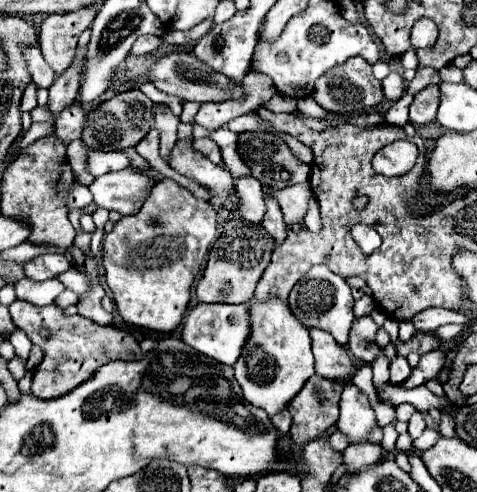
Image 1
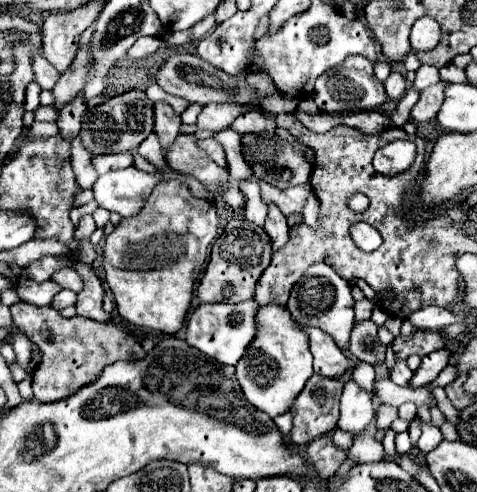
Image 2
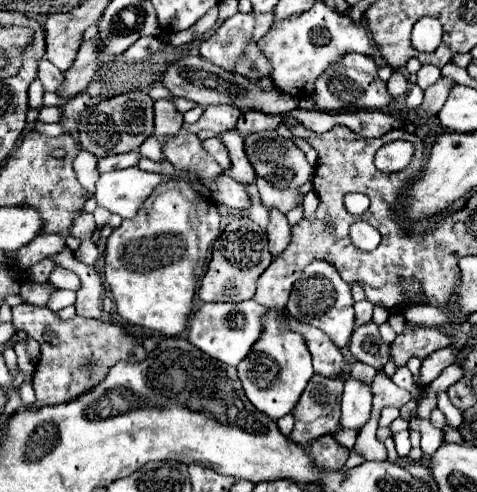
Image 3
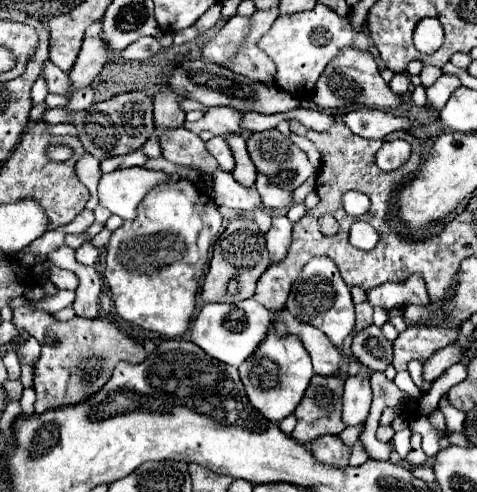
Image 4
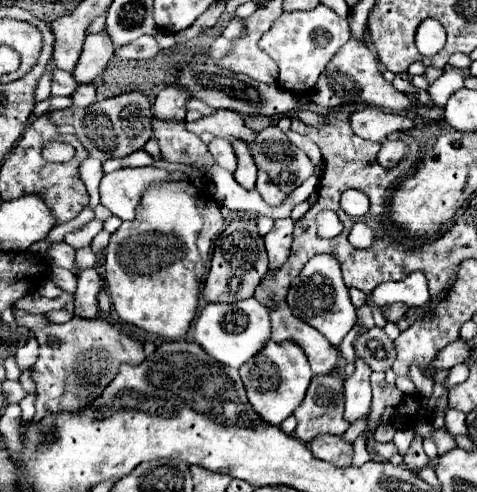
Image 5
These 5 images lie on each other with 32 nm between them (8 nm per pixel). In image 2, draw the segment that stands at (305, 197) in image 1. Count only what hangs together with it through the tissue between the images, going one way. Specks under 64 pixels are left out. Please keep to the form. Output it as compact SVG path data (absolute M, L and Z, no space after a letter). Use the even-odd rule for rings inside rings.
M260 182L260 190L262 190L262 200L268 204L268 202L274 202L278 204L278 208L282 210L282 214L286 218L294 216L294 214L300 214L304 212L304 206L306 206L306 198L308 194L312 192L310 186L296 186L296 188L288 188L288 190L278 190L266 182Z

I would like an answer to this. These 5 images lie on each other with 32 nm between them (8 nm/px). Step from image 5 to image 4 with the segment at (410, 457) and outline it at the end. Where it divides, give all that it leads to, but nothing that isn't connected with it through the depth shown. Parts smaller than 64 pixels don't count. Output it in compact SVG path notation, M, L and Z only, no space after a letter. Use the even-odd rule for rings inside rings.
M420 438L412 440L412 450L408 452L406 462L408 462L410 466L418 466L418 464L424 464L424 462L426 462L426 454L424 454L424 450L420 448Z

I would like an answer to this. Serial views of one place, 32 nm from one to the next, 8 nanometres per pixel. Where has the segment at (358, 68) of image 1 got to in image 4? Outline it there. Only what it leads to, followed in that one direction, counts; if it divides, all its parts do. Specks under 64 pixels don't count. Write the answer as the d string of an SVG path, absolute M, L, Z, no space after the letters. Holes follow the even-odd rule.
M346 48L328 64L324 70L324 76L316 82L316 90L312 100L318 104L318 108L328 110L328 112L348 112L352 108L396 108L402 98L390 92L390 86L382 80L378 72L378 64L370 52L360 52L354 48ZM362 92L362 98L360 98Z

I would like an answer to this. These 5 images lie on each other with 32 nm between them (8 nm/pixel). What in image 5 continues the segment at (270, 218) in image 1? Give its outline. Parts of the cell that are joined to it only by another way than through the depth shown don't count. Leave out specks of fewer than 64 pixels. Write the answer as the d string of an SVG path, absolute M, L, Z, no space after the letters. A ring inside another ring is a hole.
M282 218L282 220L274 220L272 230L264 236L266 240L266 252L270 258L270 268L278 268L280 264L284 264L284 260L290 254L290 244L292 244L292 228L294 222L290 218Z

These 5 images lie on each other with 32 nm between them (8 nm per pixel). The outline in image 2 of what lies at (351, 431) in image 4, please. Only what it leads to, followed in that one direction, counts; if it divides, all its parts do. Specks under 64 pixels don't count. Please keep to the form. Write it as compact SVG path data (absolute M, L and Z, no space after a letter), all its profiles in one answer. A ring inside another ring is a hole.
M334 430L332 432L332 442L336 444L336 448L340 448L340 450L348 450L350 446L352 446L352 436L348 434L348 432L342 432L342 430Z

